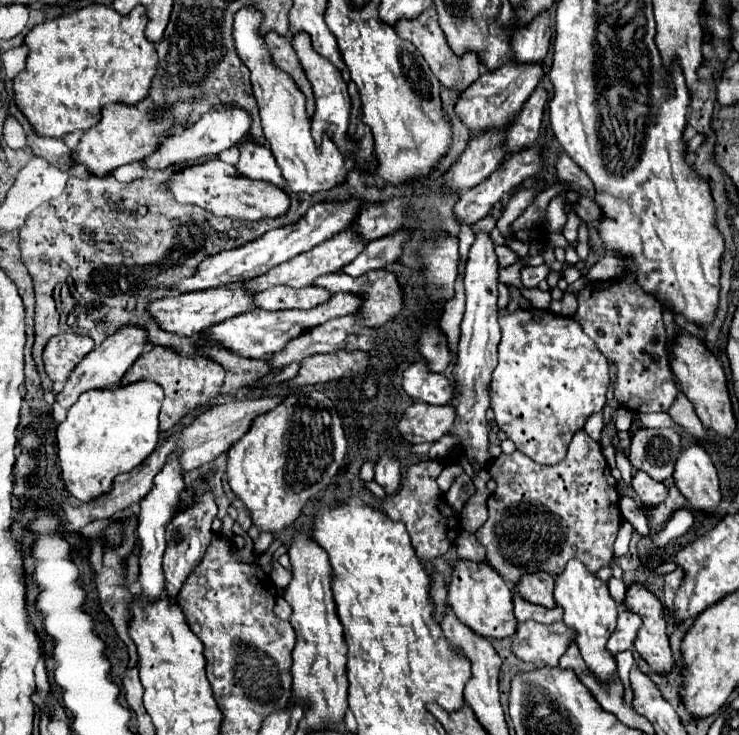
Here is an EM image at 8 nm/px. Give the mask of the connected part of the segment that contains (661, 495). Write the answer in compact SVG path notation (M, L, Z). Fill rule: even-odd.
M636 472L632 478L632 486L638 492L640 500L646 502L648 506L658 506L660 502L664 502L668 498L668 486L658 484L656 480L650 480L650 476L646 476L646 472Z

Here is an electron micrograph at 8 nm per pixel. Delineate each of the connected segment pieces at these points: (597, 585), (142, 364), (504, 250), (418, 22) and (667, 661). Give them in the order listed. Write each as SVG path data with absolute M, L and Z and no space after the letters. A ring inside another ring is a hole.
M570 560L564 572L558 574L556 578L554 598L556 604L564 608L564 624L578 634L576 644L590 672L596 676L600 684L612 684L614 678L618 676L618 664L616 664L616 656L608 652L606 640L612 636L616 628L618 608L608 592L608 586L602 580L598 580L594 574L590 574L578 560Z
M152 346L130 366L126 376L122 376L120 384L132 384L138 380L154 380L164 388L166 398L164 398L164 404L160 410L160 430L170 430L192 408L206 404L208 400L218 396L220 386L224 382L224 368L222 368L222 364L210 360L208 356L184 358L170 346Z
M496 246L496 256L498 256L498 264L500 268L508 268L514 262L520 260L520 256L516 252L512 252L508 246Z
M428 8L426 12L422 12L422 16L414 18L414 20L398 20L396 22L396 32L400 38L406 38L410 40L420 52L422 56L426 58L426 62L430 64L434 76L446 86L446 88L454 88L454 90L466 90L474 80L478 80L480 76L480 60L478 60L478 54L476 52L466 52L462 56L454 54L450 50L450 46L446 44L446 36L438 24L438 14L436 14L436 8Z
M632 586L626 592L626 604L632 612L642 616L642 628L634 640L638 654L656 674L670 674L676 666L676 660L670 648L668 622L664 618L662 602L646 588Z

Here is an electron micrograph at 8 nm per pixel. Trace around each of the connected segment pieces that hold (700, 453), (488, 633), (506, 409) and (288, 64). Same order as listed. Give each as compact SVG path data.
M694 444L684 448L674 470L676 488L700 512L712 514L722 504L722 490L714 462L708 452Z
M472 560L456 562L448 586L448 602L452 604L454 614L468 628L490 640L512 638L516 632L518 620L512 610L512 590L506 584L506 580L502 580L502 576L498 576L498 572L494 572L494 568L490 568L490 564L486 562L472 562Z
M516 310L498 316L502 328L502 342L498 344L498 366L490 380L490 400L496 414L496 424L516 444L516 450L526 454L538 464L558 464L568 450L568 444L586 418L600 412L606 404L606 392L610 384L608 360L596 348L596 344L582 332L574 318L562 318L550 310Z
M268 32L266 34L266 42L268 42L268 48L272 52L274 64L278 64L282 70L286 70L296 80L296 84L302 88L302 92L306 94L306 112L308 112L308 116L312 116L315 111L315 98L312 96L312 86L306 80L306 74L304 74L298 58L294 54L294 50L290 48L288 38L278 36L276 32Z

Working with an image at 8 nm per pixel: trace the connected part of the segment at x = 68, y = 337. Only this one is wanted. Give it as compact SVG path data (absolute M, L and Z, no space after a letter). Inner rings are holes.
M58 334L48 340L44 348L44 366L46 374L54 382L66 382L70 372L78 366L78 362L94 348L92 340L86 336L74 334Z

